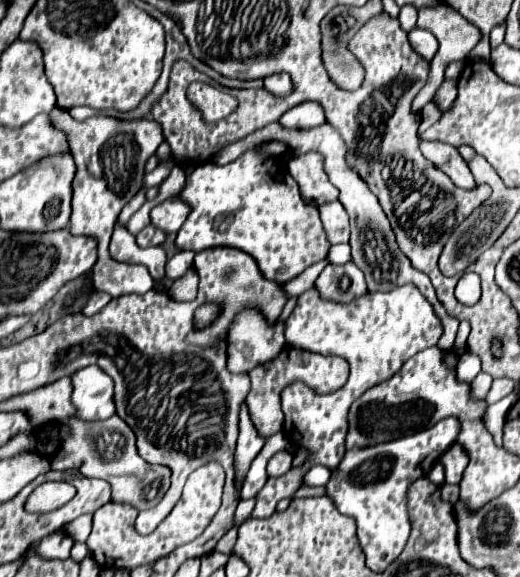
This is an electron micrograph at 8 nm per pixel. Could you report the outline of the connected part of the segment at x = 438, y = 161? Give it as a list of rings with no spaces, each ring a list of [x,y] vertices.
[[[421,140],[421,152],[425,154],[427,160],[431,160],[441,172],[445,172],[455,186],[459,188],[475,188],[475,180],[473,174],[467,166],[467,162],[463,160],[463,156],[459,154],[459,150],[455,146],[449,144],[441,144],[441,142],[427,142]]]

